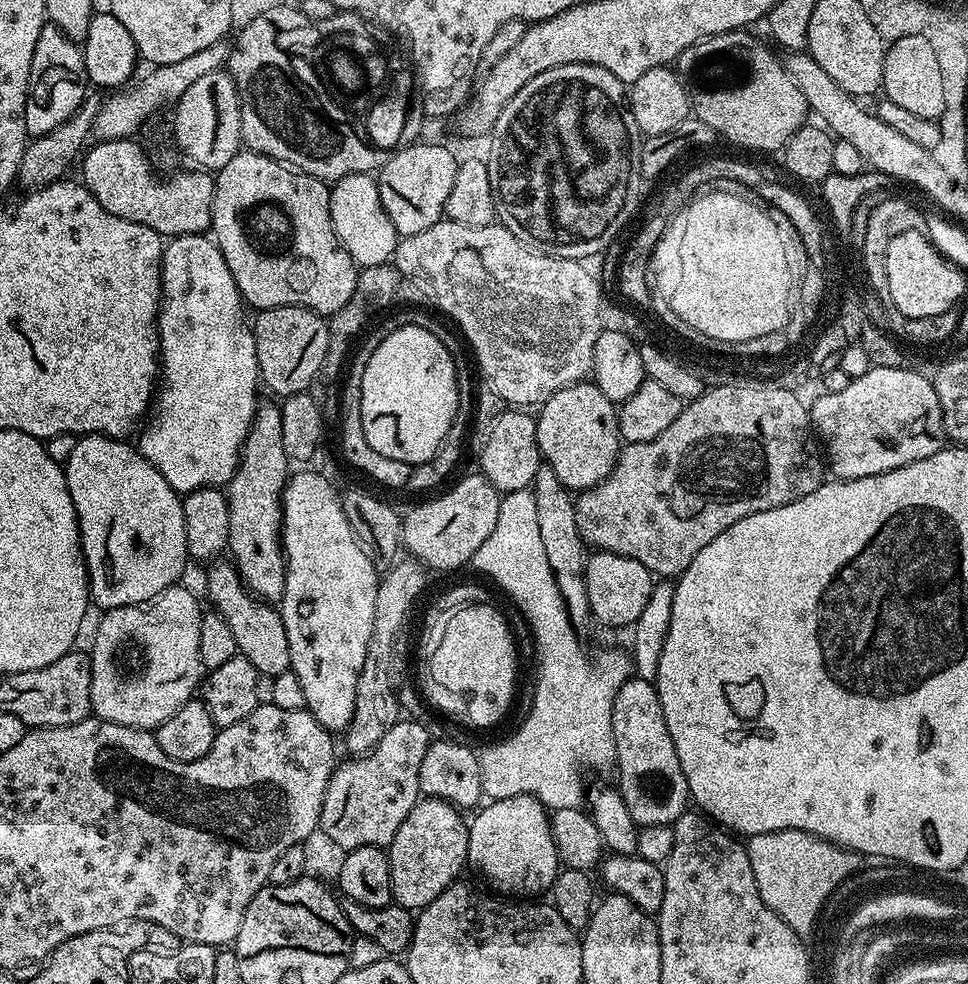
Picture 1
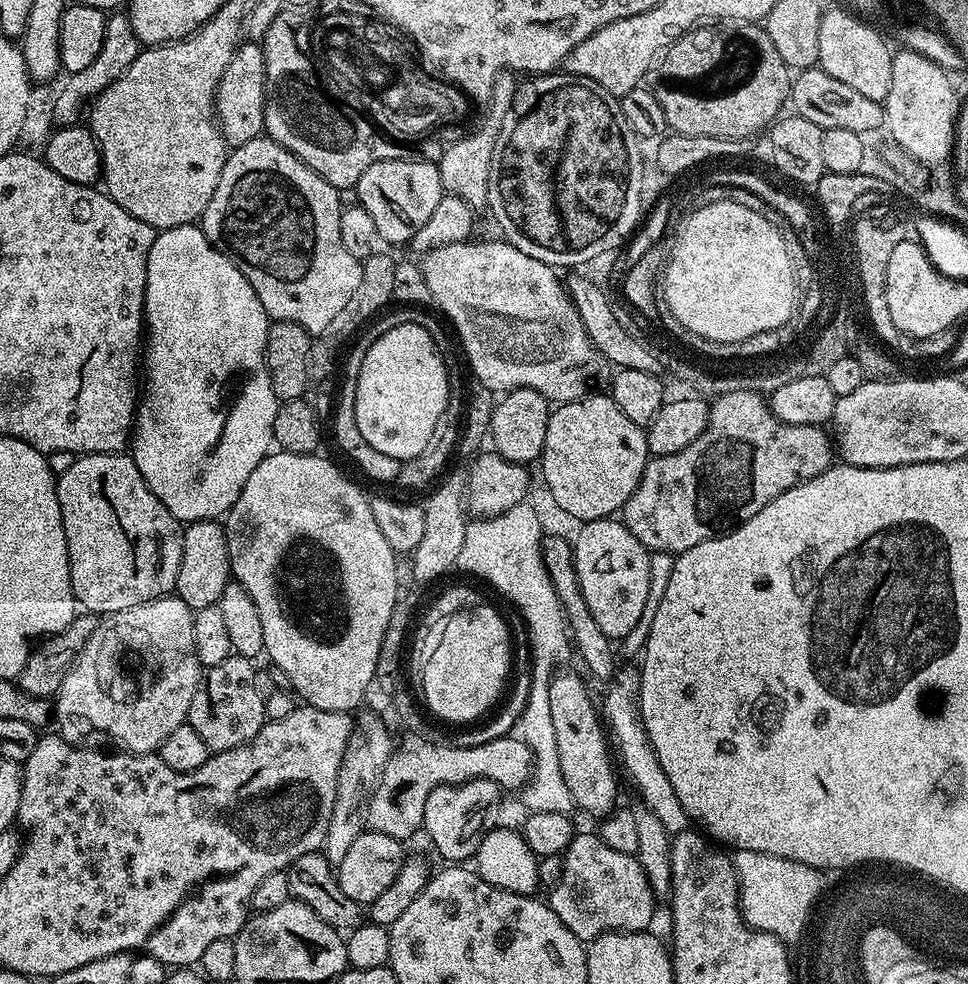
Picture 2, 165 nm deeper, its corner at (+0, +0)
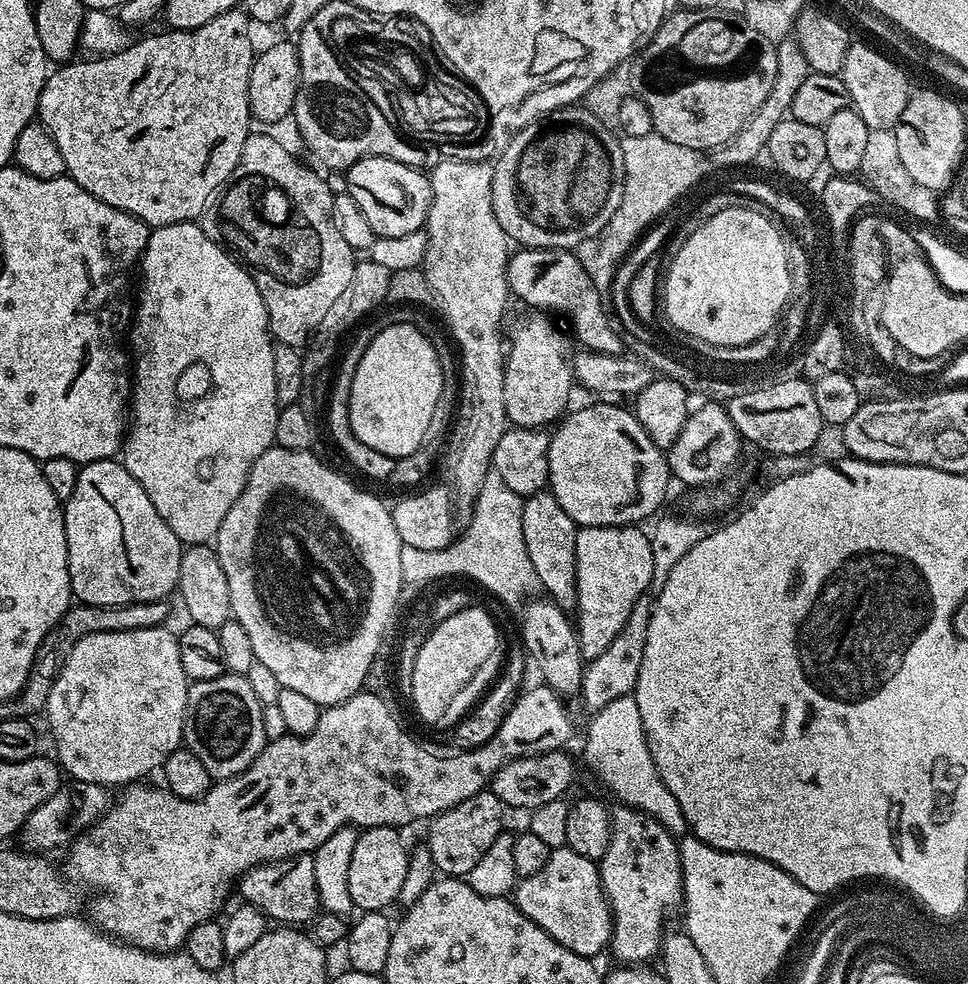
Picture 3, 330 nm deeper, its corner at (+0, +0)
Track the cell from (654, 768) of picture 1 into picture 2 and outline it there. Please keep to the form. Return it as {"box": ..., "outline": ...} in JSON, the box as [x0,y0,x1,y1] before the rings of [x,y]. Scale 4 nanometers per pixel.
{"box":[540,535,618,682],"outline":[[[545,535],[540,549],[546,566],[546,574],[550,574],[550,582],[554,586],[554,594],[558,594],[558,602],[562,602],[562,610],[566,614],[566,622],[570,633],[570,644],[580,655],[580,660],[603,682],[611,681],[618,667],[617,661],[612,661],[611,648],[613,641],[594,622],[590,614],[590,606],[586,606],[586,598],[582,595],[582,586],[578,586],[578,570],[574,566],[574,558],[570,554],[569,541],[562,537]]]}

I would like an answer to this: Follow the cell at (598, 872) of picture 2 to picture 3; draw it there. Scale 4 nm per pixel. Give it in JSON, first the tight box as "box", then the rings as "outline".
{"box":[514,846,612,958],"outline":[[[566,846],[553,850],[546,866],[538,874],[523,877],[515,885],[514,903],[554,942],[566,946],[579,956],[596,958],[600,951],[609,947],[612,939],[612,911],[604,897],[604,887],[600,881],[597,861],[582,858]]]}

